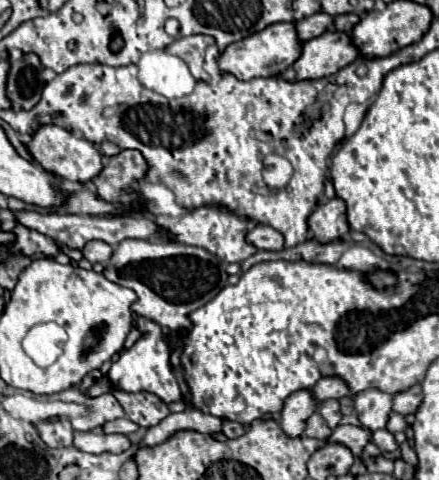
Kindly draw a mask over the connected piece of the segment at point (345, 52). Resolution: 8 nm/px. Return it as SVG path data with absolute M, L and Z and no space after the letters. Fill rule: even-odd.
M327 30L325 34L303 44L303 54L293 68L297 72L297 80L325 78L351 64L357 56L359 48L347 32Z

